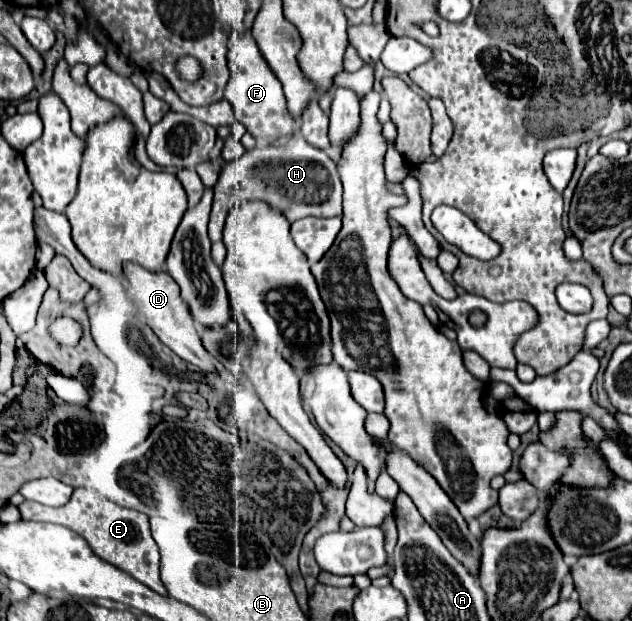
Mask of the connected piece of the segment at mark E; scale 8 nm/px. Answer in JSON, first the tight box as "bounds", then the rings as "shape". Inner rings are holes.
{"bounds":[20,488,166,594],"shape":[[[72,488],[72,498],[68,504],[60,506],[60,508],[48,508],[44,504],[36,504],[36,502],[24,502],[20,504],[20,512],[24,520],[38,520],[38,522],[54,522],[54,524],[62,524],[70,530],[74,530],[76,534],[80,534],[90,548],[106,562],[110,562],[112,566],[128,572],[132,578],[140,580],[142,584],[146,584],[148,588],[152,588],[158,594],[166,594],[166,588],[160,580],[158,574],[158,566],[160,566],[160,554],[158,554],[158,546],[156,542],[150,538],[150,526],[148,526],[148,516],[130,508],[122,508],[114,502],[110,502],[108,498],[100,496],[96,490],[88,490],[88,488]]]}

